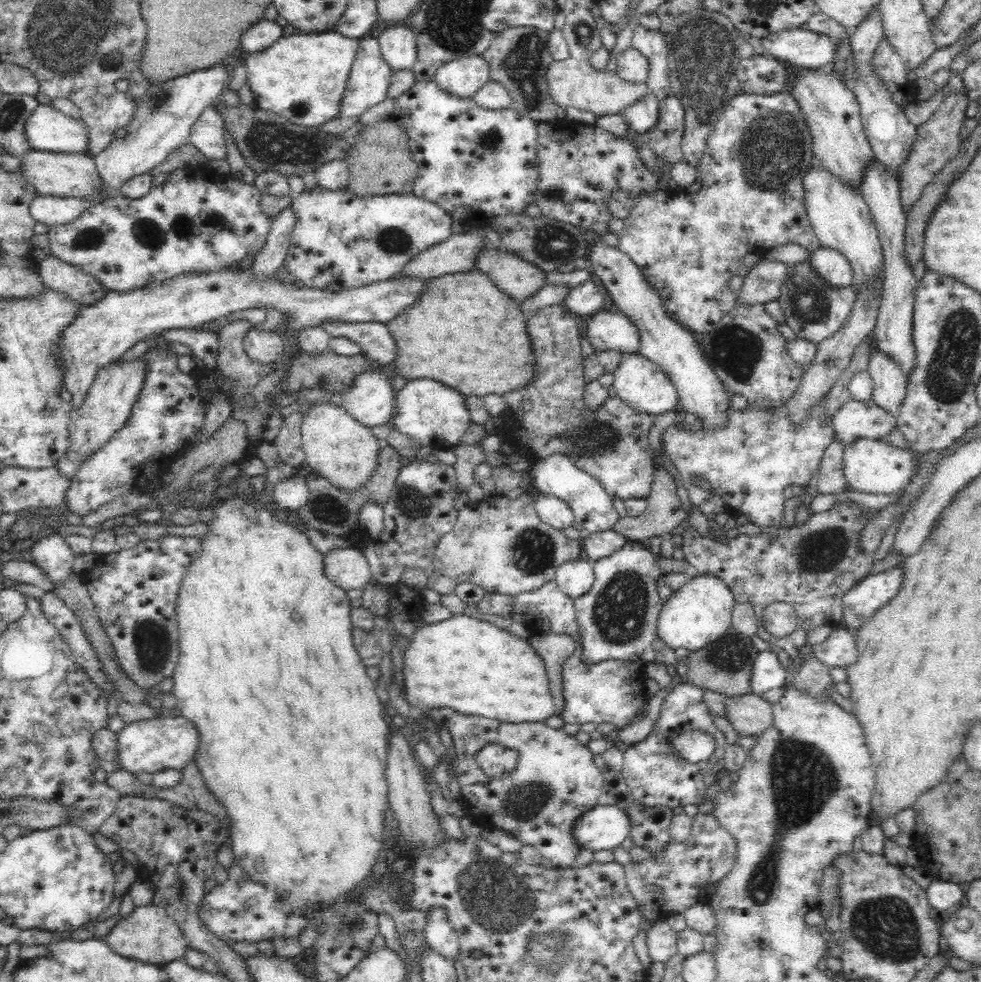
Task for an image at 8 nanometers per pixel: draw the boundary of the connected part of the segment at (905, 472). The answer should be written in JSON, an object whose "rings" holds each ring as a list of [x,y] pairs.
{"rings":[[[862,438],[843,450],[843,475],[847,491],[887,497],[898,495],[908,486],[914,469],[912,451],[902,450],[888,441]]]}

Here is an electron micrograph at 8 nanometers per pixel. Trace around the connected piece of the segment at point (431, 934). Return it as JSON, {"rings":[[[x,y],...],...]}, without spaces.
{"rings":[[[433,908],[425,914],[425,926],[422,931],[425,936],[425,942],[434,951],[446,955],[446,958],[452,959],[459,955],[459,944],[456,931],[444,909]]]}

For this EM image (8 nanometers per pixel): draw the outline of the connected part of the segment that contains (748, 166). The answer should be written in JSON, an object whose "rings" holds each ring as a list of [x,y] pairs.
{"rings":[[[741,92],[734,96],[734,98],[719,111],[717,121],[706,137],[706,148],[704,148],[704,154],[702,154],[702,158],[700,158],[700,164],[695,168],[696,178],[691,186],[670,187],[668,190],[660,190],[657,188],[653,191],[642,191],[633,197],[632,212],[623,219],[624,226],[622,232],[617,234],[619,238],[617,247],[636,262],[636,265],[642,269],[646,280],[650,281],[650,284],[656,287],[656,291],[663,299],[664,307],[666,307],[668,315],[676,319],[682,326],[690,329],[693,333],[705,333],[712,330],[720,318],[735,307],[736,296],[728,284],[732,276],[738,275],[737,270],[740,268],[740,264],[743,263],[744,255],[747,252],[753,252],[753,250],[756,250],[758,247],[762,248],[762,246],[767,250],[788,242],[799,244],[810,252],[816,250],[816,248],[821,245],[806,216],[803,201],[803,186],[801,183],[802,175],[807,171],[814,160],[812,139],[804,119],[799,115],[798,105],[795,102],[794,97],[785,92],[776,92],[776,94],[768,93],[764,95]]]}

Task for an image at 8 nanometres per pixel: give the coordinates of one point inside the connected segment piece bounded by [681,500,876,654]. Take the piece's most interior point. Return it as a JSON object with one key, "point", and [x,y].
{"point":[809,566]}

